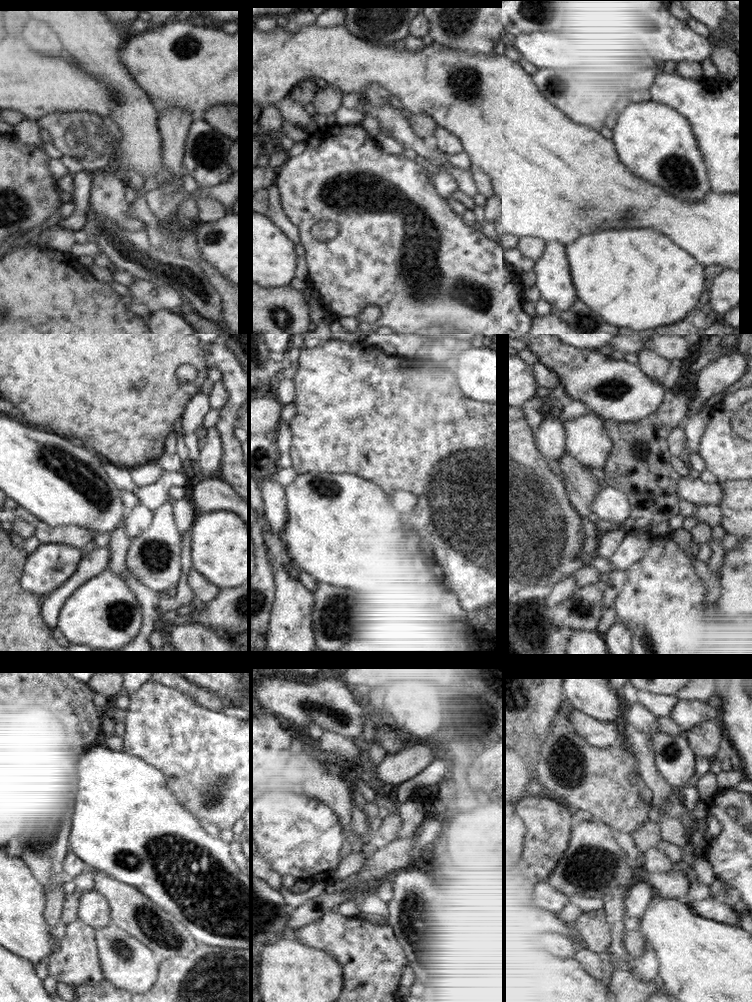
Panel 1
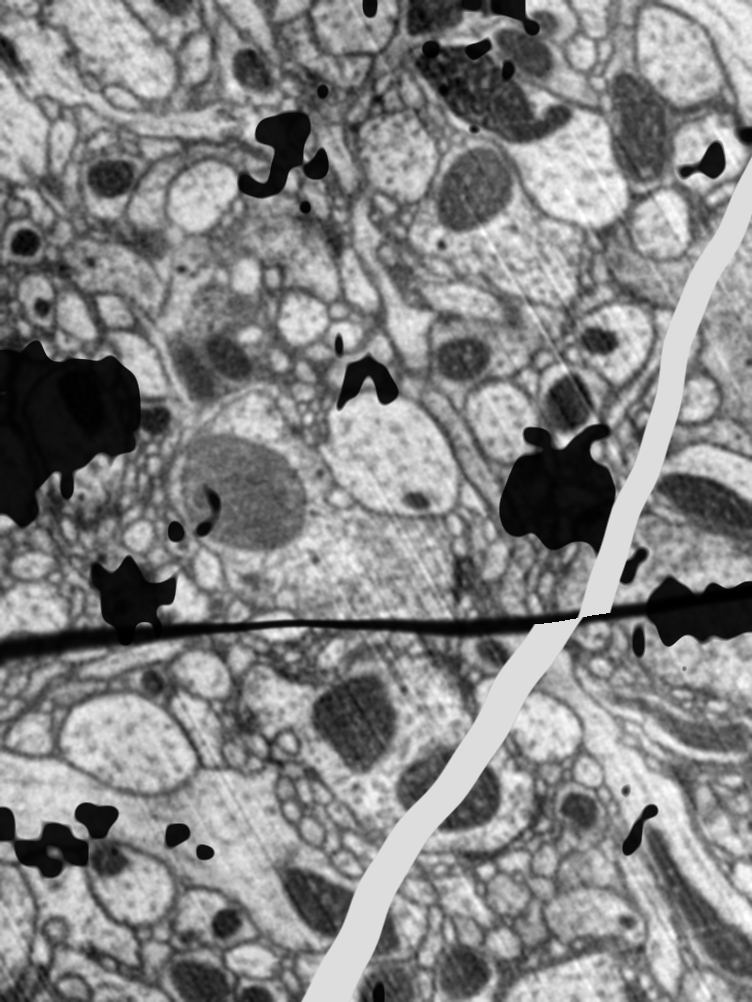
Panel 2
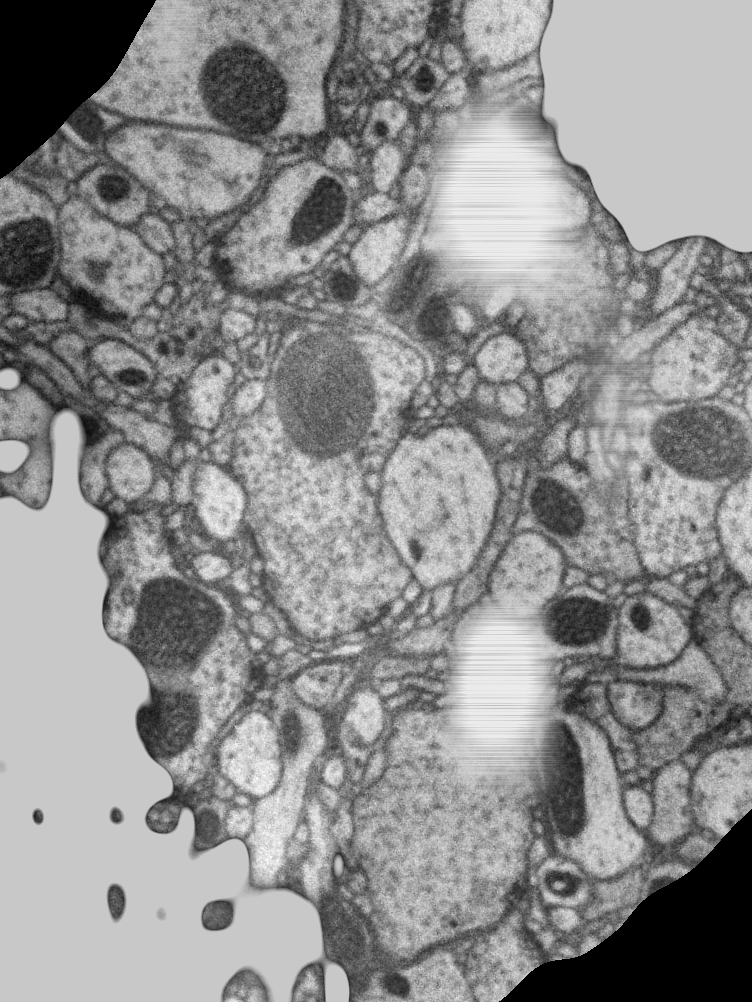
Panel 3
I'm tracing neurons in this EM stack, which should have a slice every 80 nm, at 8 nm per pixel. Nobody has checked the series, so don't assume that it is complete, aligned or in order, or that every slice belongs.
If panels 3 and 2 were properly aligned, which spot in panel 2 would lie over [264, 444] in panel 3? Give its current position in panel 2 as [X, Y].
[257, 571]

